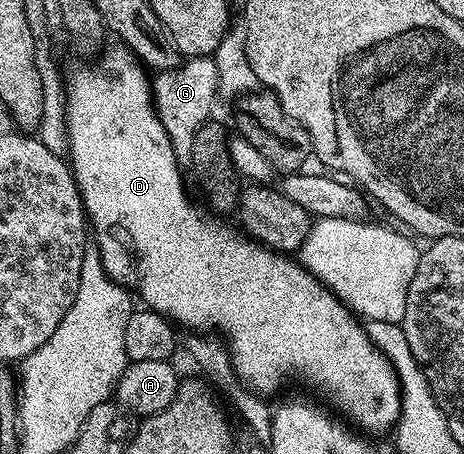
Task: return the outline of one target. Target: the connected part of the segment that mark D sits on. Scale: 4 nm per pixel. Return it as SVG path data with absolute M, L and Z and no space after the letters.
M115 45L111 55L103 55L96 63L88 67L79 67L69 75L66 84L67 93L67 141L69 144L69 166L75 175L75 184L83 198L83 209L89 220L90 230L93 232L93 243L99 252L103 268L113 281L117 281L128 291L139 295L144 299L146 306L152 311L167 316L172 324L183 329L190 329L196 333L218 333L220 336L231 338L229 340L229 352L231 364L235 373L242 382L248 385L254 392L263 397L270 397L286 379L296 375L304 379L311 387L316 387L321 394L327 395L332 403L330 406L348 424L354 425L360 432L368 436L383 435L392 430L399 422L399 412L403 410L403 392L399 390L399 378L393 369L393 365L382 351L378 351L373 341L367 336L366 326L357 318L354 311L342 303L332 291L323 284L312 271L307 270L302 262L293 260L283 253L276 253L272 248L248 237L242 230L230 227L227 223L218 223L216 216L211 213L202 215L197 208L191 204L187 196L187 187L183 184L183 175L179 172L180 156L176 155L173 145L169 141L169 133L165 133L165 125L161 125L159 113L153 102L153 83L145 70L144 64L140 63L134 51L126 46Z

